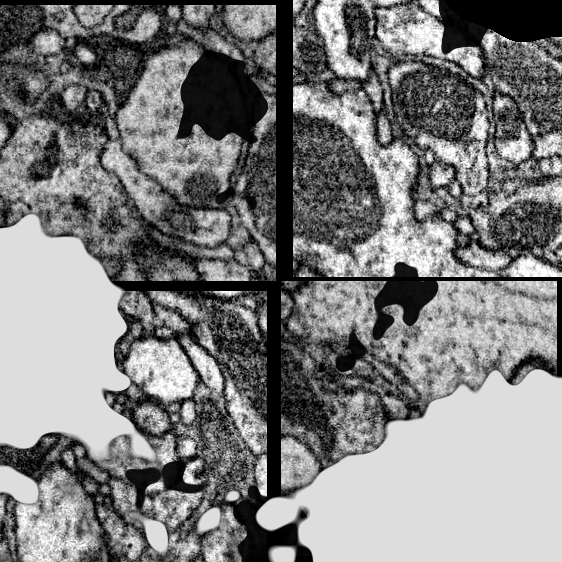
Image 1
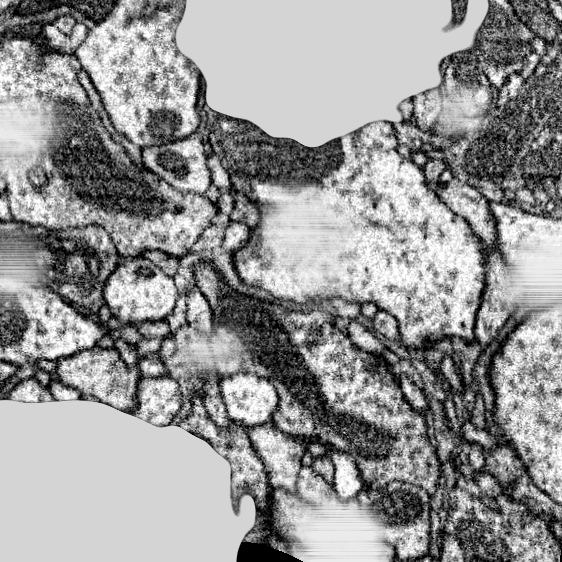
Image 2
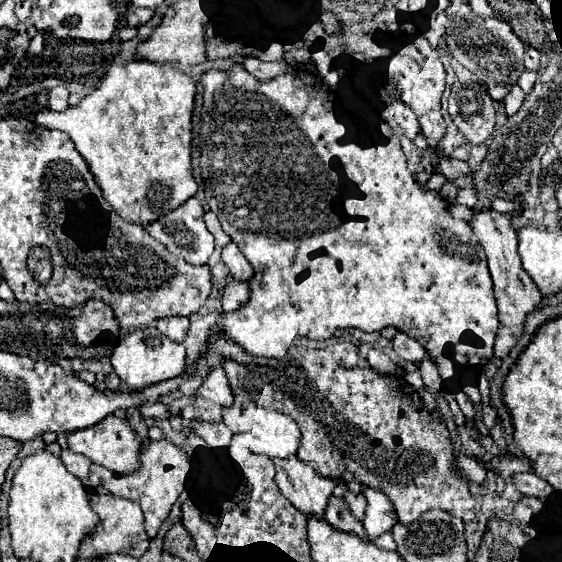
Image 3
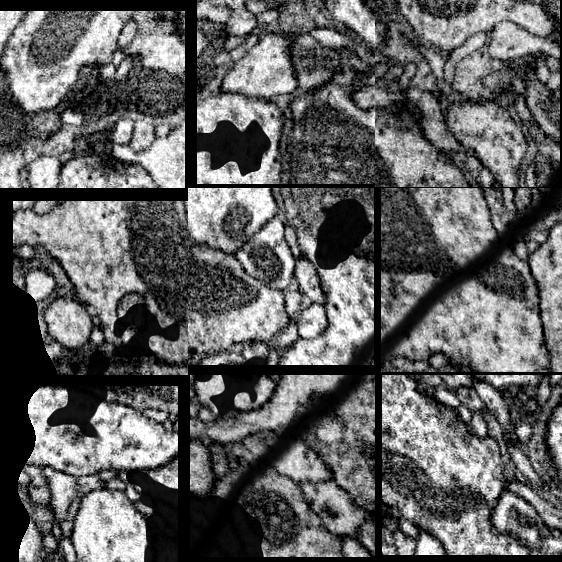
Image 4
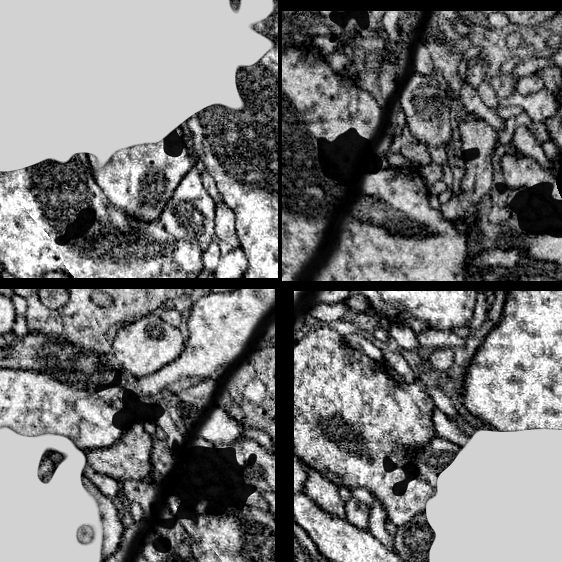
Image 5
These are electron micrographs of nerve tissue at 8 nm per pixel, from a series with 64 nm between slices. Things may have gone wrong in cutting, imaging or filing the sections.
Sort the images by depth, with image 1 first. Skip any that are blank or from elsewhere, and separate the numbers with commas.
1, 2, 3, 4, 5

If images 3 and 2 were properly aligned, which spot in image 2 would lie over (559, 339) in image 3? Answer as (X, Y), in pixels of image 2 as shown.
(539, 323)

